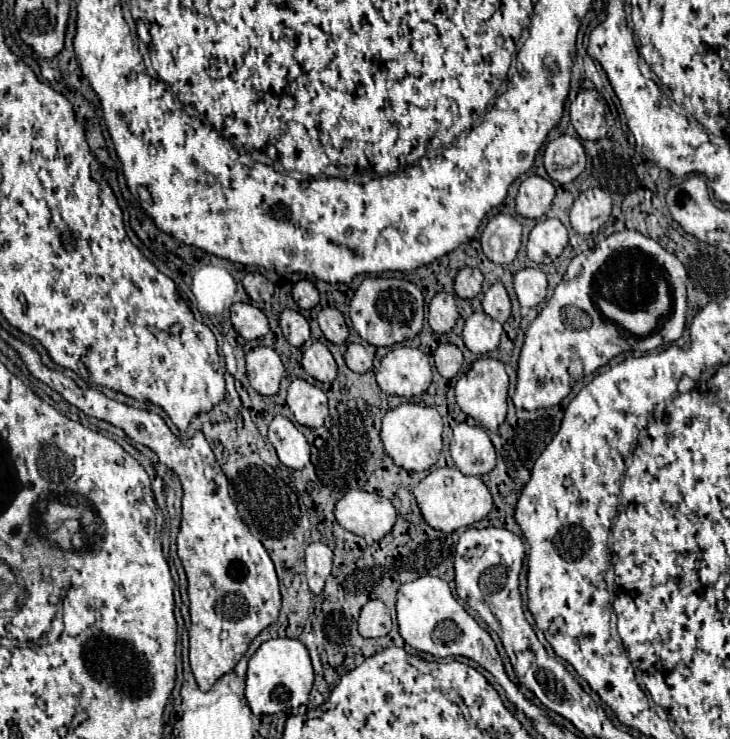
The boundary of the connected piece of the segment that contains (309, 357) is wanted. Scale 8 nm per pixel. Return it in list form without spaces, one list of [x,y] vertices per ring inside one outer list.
[[[314,341],[310,347],[304,349],[302,367],[320,383],[330,383],[336,379],[336,361],[328,347],[320,341]]]

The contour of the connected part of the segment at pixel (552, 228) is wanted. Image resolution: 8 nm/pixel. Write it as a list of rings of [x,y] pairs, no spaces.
[[[544,219],[536,223],[528,237],[528,257],[534,263],[550,265],[566,247],[568,231],[560,219]]]

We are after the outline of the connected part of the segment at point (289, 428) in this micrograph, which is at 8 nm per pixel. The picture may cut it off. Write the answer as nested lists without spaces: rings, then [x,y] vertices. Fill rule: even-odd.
[[[278,415],[272,419],[268,441],[276,449],[280,461],[290,469],[302,469],[310,461],[310,445],[288,417]]]

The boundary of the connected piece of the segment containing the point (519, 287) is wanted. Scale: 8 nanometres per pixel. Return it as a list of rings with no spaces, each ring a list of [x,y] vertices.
[[[520,269],[514,275],[514,291],[522,307],[536,307],[546,299],[546,273],[542,269]]]

